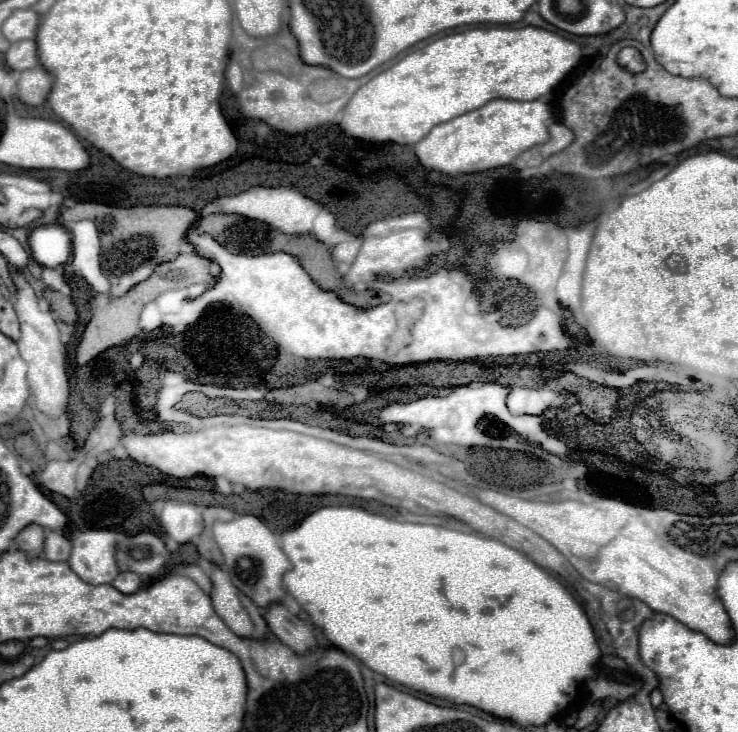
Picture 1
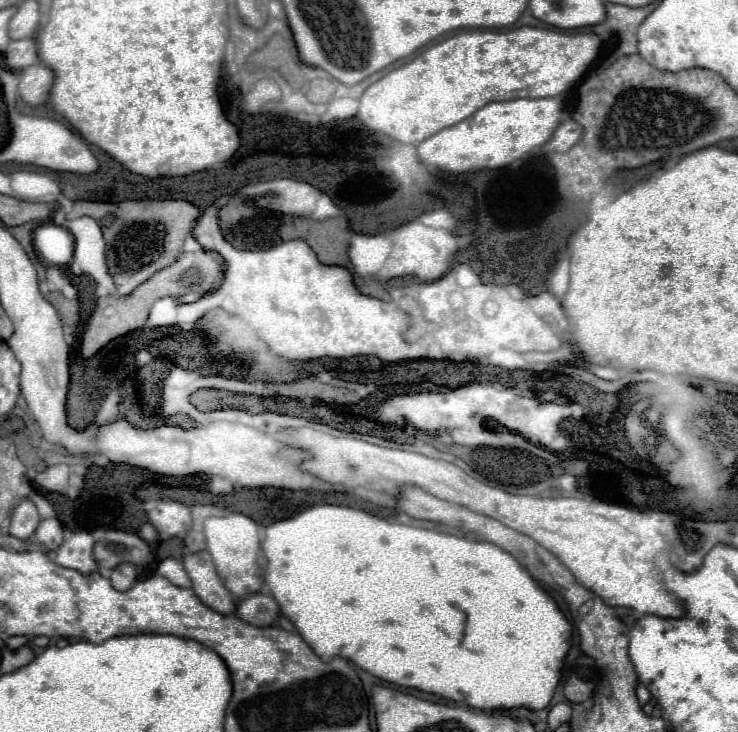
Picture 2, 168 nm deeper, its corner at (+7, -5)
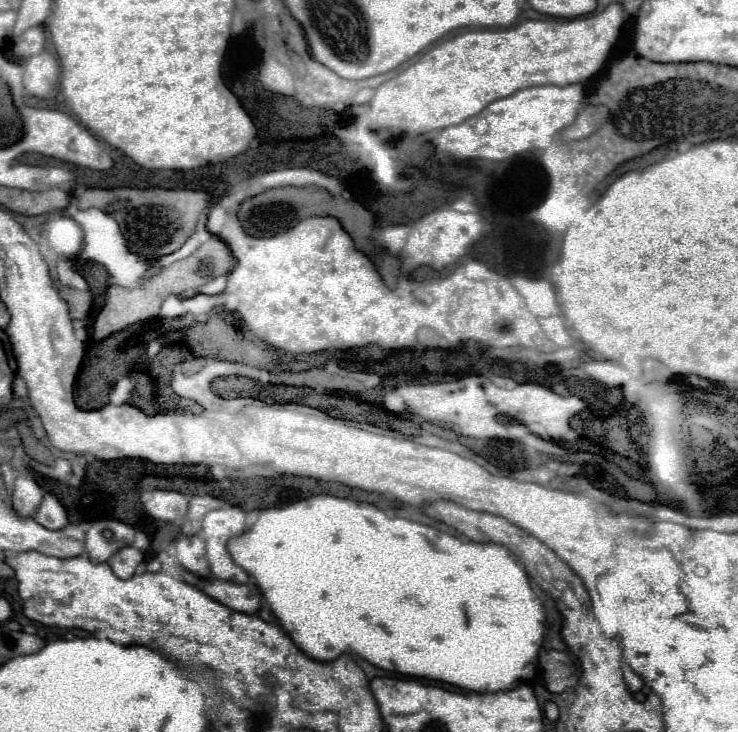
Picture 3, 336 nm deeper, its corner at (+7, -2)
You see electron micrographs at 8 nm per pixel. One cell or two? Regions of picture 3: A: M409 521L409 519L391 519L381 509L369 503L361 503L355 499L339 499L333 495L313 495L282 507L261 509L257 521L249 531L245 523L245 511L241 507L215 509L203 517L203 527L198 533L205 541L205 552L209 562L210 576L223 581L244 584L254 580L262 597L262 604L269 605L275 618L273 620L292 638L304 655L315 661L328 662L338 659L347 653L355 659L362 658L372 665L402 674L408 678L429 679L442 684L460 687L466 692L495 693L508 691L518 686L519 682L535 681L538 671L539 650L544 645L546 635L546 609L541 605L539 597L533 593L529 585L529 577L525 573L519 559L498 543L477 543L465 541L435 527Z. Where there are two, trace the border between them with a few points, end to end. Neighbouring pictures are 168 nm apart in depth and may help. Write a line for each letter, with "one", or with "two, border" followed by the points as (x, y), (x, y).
A: two, border (246, 531), (232, 536), (227, 541), (226, 549), (232, 560), (247, 573), (249, 580)

